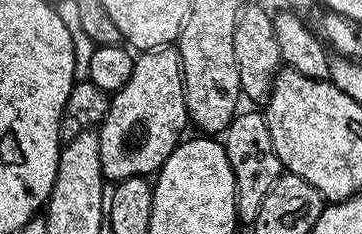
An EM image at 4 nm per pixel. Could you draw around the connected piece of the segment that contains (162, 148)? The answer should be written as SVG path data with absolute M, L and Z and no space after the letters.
M176 46L157 47L153 51L140 52L134 58L131 78L123 89L112 92L107 117L101 123L99 137L99 161L103 161L103 173L106 180L120 181L139 177L149 177L161 170L171 157L171 153L182 142L181 130L187 127L189 114L185 108L185 82L181 80L181 55Z

